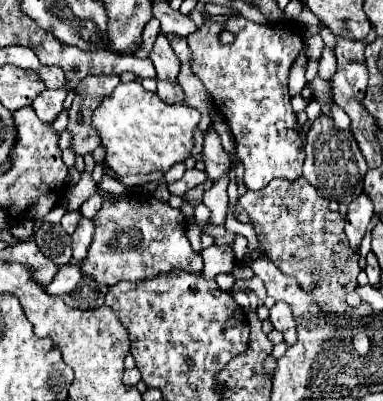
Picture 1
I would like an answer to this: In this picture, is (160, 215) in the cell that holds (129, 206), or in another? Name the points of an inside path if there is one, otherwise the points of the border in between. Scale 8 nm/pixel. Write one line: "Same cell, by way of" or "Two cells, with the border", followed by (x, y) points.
Same cell, by way of (145, 212)

